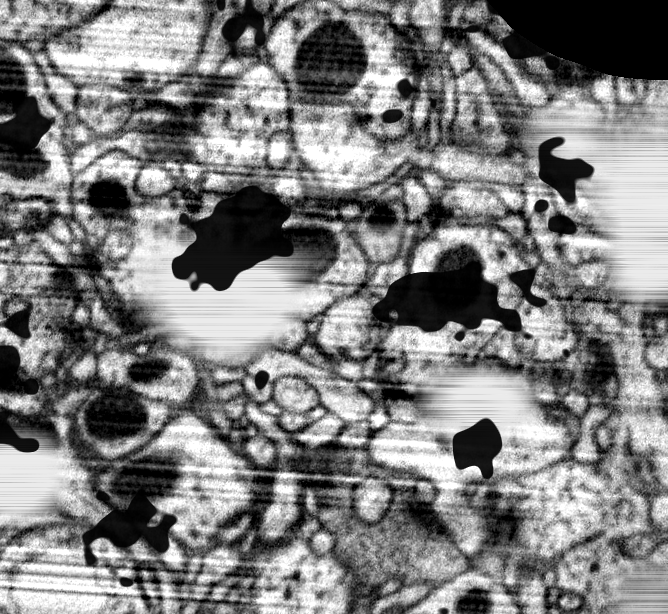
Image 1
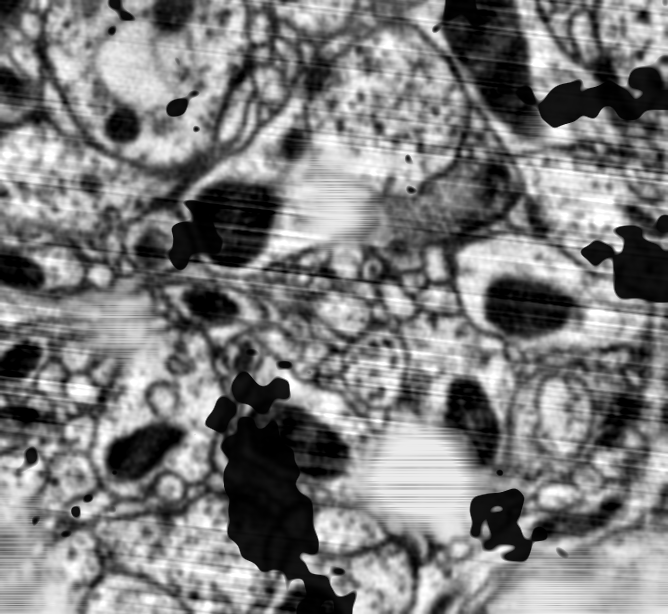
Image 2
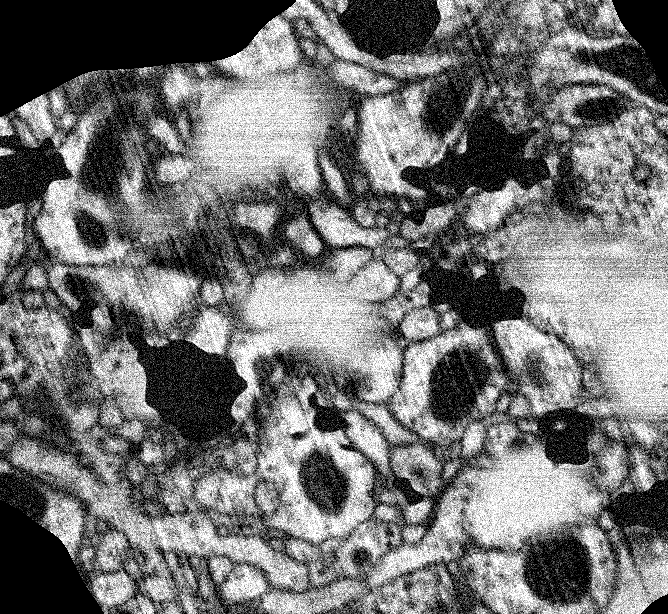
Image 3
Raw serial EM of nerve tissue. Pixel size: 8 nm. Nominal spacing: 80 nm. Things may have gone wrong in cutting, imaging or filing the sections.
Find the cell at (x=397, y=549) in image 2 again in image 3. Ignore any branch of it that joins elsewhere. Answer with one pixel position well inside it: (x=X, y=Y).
(x=561, y=578)

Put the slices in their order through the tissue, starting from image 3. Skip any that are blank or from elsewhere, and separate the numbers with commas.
3, 1, 2

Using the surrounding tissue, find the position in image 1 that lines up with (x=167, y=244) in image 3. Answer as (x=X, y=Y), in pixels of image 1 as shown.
(x=430, y=552)

